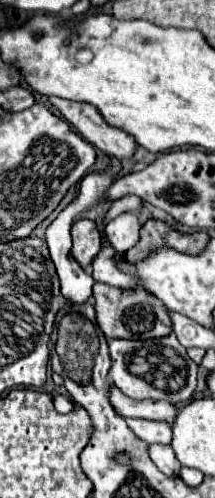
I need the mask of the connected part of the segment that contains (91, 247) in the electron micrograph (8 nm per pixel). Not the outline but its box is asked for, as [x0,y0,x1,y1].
[71,220,101,268]

